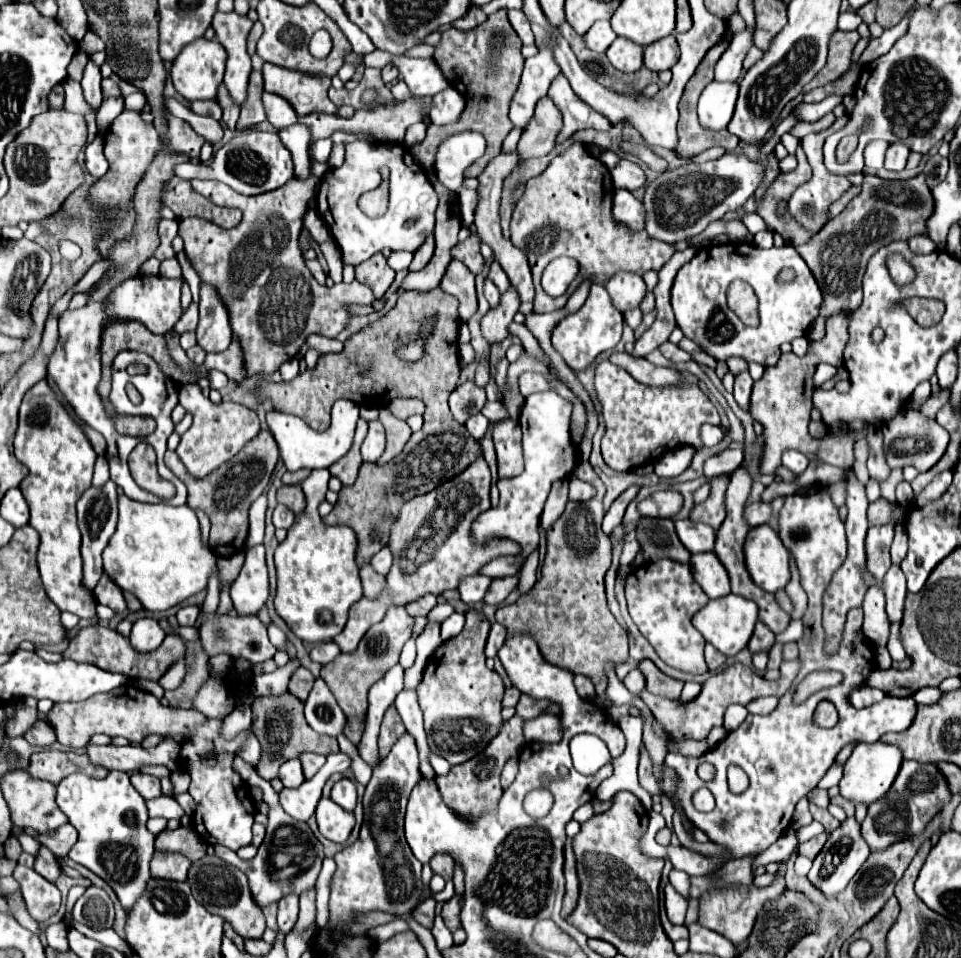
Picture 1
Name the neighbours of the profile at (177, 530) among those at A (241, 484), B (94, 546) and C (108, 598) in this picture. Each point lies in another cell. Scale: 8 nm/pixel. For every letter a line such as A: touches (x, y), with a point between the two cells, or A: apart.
A: touches (213, 552)
B: touches (111, 536)
C: touches (114, 582)

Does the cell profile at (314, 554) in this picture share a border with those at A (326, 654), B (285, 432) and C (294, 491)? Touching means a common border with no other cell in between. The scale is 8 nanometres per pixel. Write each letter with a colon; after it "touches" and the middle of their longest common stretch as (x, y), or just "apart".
A: touches (323, 642)
B: touches (319, 468)
C: touches (304, 498)

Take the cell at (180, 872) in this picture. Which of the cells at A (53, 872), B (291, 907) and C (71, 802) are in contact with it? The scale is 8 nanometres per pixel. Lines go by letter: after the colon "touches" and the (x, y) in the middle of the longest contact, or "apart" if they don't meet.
A: apart
B: apart
C: touches (149, 862)

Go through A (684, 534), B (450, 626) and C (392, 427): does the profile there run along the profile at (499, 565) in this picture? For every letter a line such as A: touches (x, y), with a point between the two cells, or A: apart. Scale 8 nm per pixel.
A: apart
B: apart
C: apart

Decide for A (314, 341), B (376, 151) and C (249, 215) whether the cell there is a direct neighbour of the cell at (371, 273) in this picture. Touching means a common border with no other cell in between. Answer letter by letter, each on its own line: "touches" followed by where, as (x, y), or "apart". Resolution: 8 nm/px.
A: apart
B: touches (367, 258)
C: touches (367, 287)

